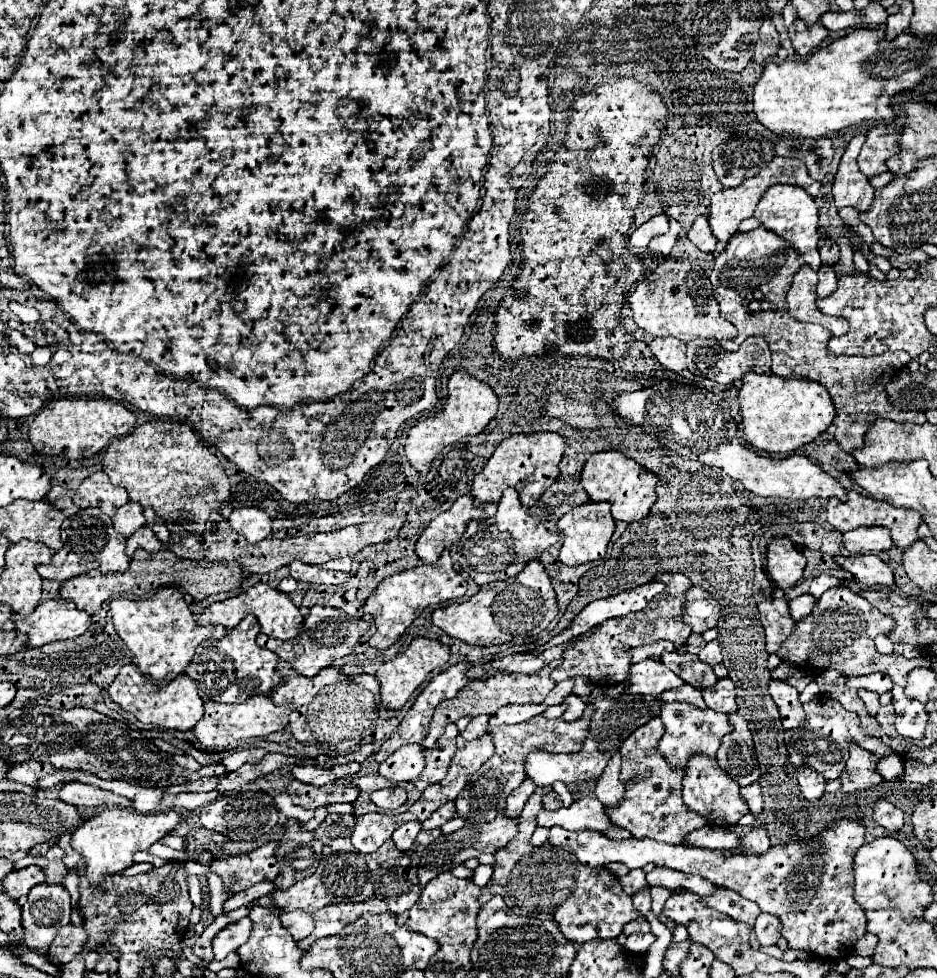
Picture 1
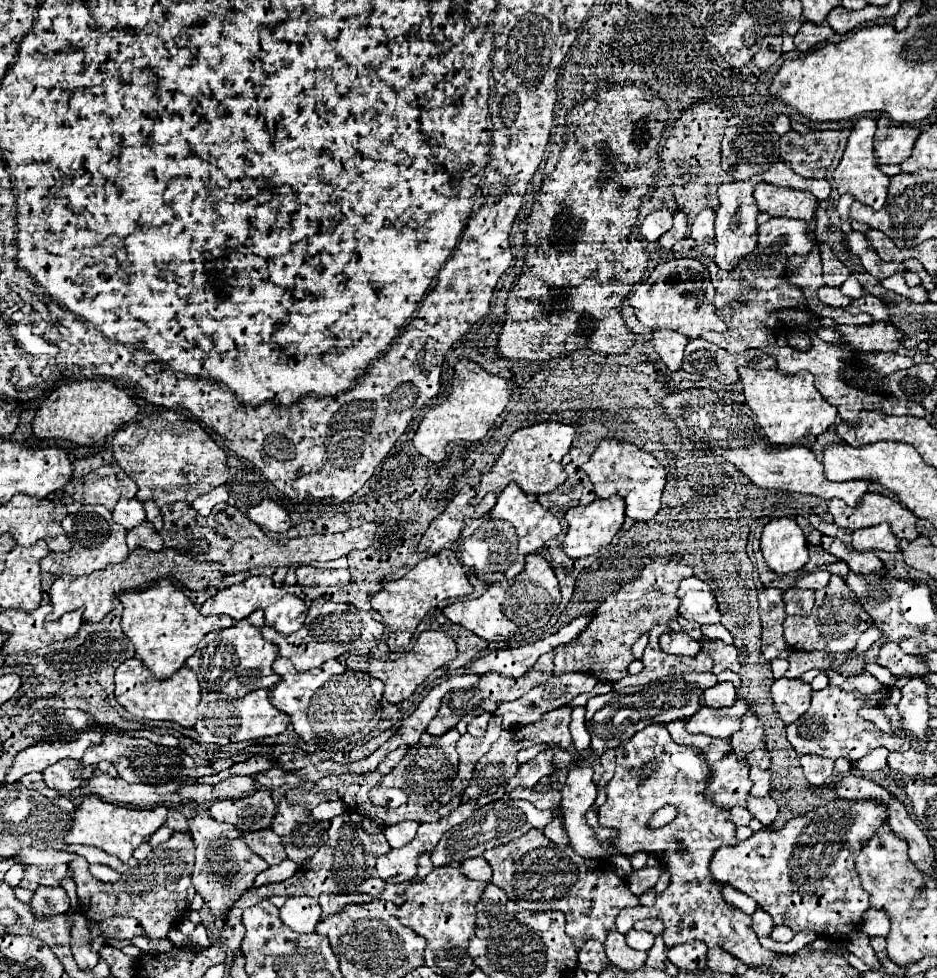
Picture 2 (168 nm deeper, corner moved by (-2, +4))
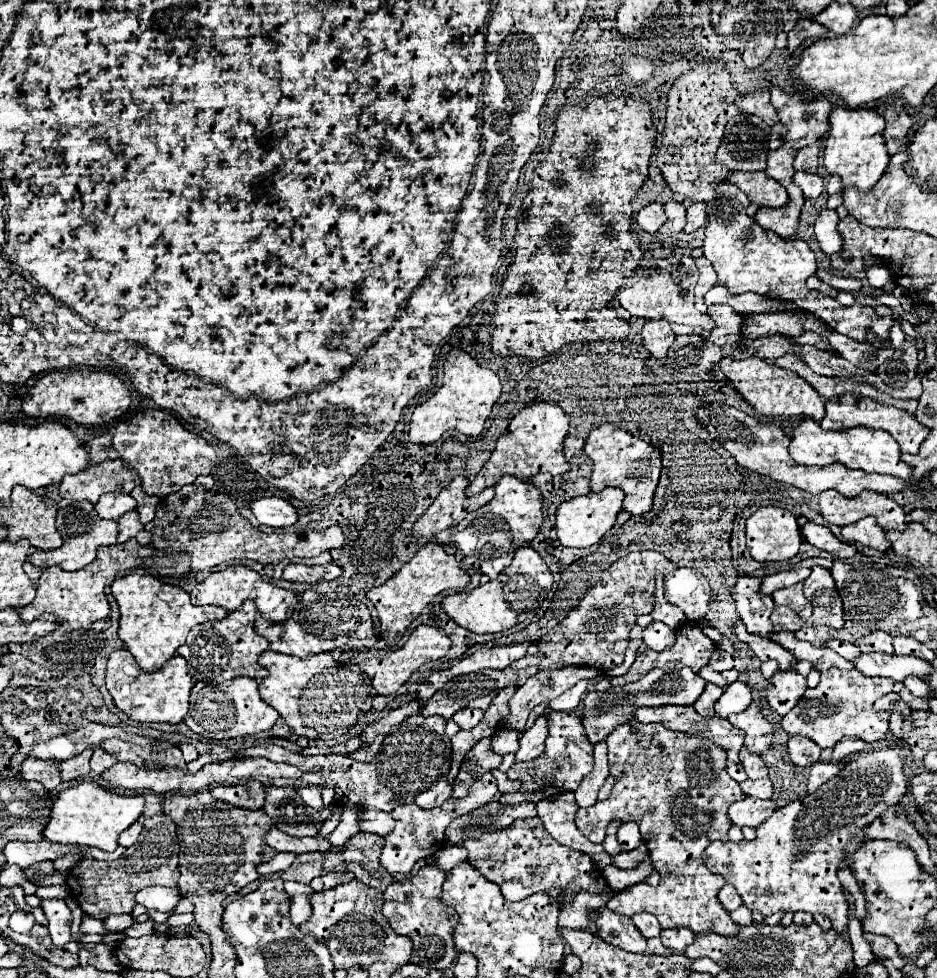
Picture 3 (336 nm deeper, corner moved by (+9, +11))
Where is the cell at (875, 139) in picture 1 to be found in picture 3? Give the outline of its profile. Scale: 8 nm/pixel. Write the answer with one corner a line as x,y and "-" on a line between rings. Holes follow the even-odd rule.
891,104
891,106
885,108
883,116
885,116
885,120
887,120
887,128
885,128
885,132
883,132
885,140
889,140
889,138
905,138
905,136
907,136
909,128
911,128
911,118
909,118
909,114
905,112
903,106

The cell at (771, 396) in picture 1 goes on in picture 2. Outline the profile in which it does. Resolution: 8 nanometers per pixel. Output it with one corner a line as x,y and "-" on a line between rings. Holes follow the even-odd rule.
738,367
740,381
744,385
744,397
750,411
756,415
766,439
774,445
794,445
808,435
820,435
838,421
838,409
830,405
814,387
814,377
808,371
786,375
778,369
756,371

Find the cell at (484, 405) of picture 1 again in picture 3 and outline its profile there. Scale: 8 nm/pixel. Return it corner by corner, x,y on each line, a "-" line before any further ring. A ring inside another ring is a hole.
451,350
445,362
443,386
435,396
431,396
427,402
415,408
409,424
411,426
409,436
413,442
419,442
419,444
437,442
449,430
457,430
465,436
479,436
499,396
501,396
501,382
493,370
479,366
463,350

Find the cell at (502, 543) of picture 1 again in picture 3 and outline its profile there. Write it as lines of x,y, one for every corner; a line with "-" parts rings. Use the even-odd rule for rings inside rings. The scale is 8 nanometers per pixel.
503,476
495,486
495,498
483,508
467,514
463,522
451,528
451,546
461,556
465,568
477,568
491,580
501,574
513,560
517,548
529,544
543,522
543,496
527,480

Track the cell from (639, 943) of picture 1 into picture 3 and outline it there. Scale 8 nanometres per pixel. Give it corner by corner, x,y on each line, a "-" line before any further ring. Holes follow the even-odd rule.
601,908
591,912
591,922
597,926
595,936
599,936
599,940
627,952
645,952
647,942
631,918
615,914
609,908

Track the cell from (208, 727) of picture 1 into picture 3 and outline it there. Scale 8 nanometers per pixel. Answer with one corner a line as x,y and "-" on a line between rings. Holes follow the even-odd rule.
237,676
223,684
207,684
197,682
191,688
191,702
189,712
185,716
185,724
191,732
199,734
201,738
237,738
237,736
249,736
259,734
263,730
269,730
279,718
279,712
273,710
265,700
261,700
257,682
253,678

